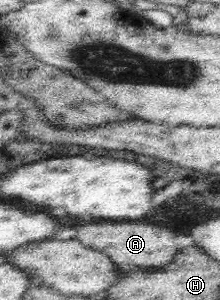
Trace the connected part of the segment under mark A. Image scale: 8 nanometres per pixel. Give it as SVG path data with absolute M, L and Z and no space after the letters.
M102 222L102 224L84 224L76 226L76 240L82 244L102 250L110 256L110 260L120 266L122 270L132 270L136 268L161 268L174 260L176 254L176 244L174 244L174 234L166 228L156 228L150 224L142 222Z

